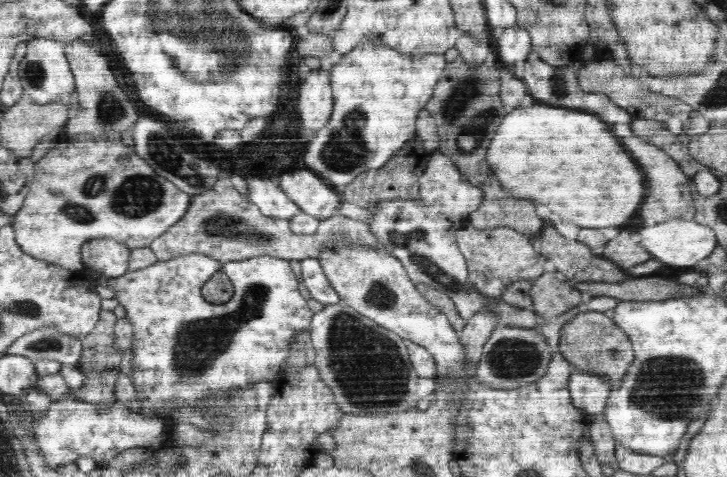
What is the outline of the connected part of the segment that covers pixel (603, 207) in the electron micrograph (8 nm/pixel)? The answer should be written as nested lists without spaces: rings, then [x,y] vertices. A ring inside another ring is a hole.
[[[527,104],[514,109],[498,126],[485,160],[509,196],[534,196],[534,200],[547,206],[554,216],[550,221],[567,240],[577,241],[582,228],[622,226],[640,208],[646,193],[647,178],[640,166],[632,160],[628,150],[624,150],[618,136],[610,132],[610,126],[590,112],[552,108],[548,104]]]

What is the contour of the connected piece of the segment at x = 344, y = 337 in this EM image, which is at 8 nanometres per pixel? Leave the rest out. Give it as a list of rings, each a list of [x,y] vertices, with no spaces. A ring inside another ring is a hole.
[[[344,301],[339,303],[328,303],[323,305],[321,311],[313,313],[311,316],[311,329],[309,334],[312,339],[312,346],[316,350],[316,362],[318,371],[322,374],[322,381],[330,384],[336,404],[342,404],[338,408],[344,408],[344,414],[354,413],[354,415],[393,415],[394,412],[405,411],[410,407],[416,407],[419,400],[432,396],[435,392],[435,378],[422,378],[418,376],[414,365],[410,362],[408,347],[398,333],[382,327],[372,319],[362,316],[354,308],[348,306]]]

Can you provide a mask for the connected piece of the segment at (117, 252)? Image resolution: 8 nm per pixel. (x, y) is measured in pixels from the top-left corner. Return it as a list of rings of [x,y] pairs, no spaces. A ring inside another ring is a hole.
[[[91,239],[81,249],[84,266],[94,268],[106,278],[124,276],[129,271],[132,250],[113,239]]]

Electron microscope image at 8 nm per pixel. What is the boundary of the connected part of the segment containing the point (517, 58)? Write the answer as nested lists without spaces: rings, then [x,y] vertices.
[[[518,25],[506,27],[498,43],[498,61],[513,68],[513,76],[523,80],[522,68],[527,54],[532,51],[530,33]]]

